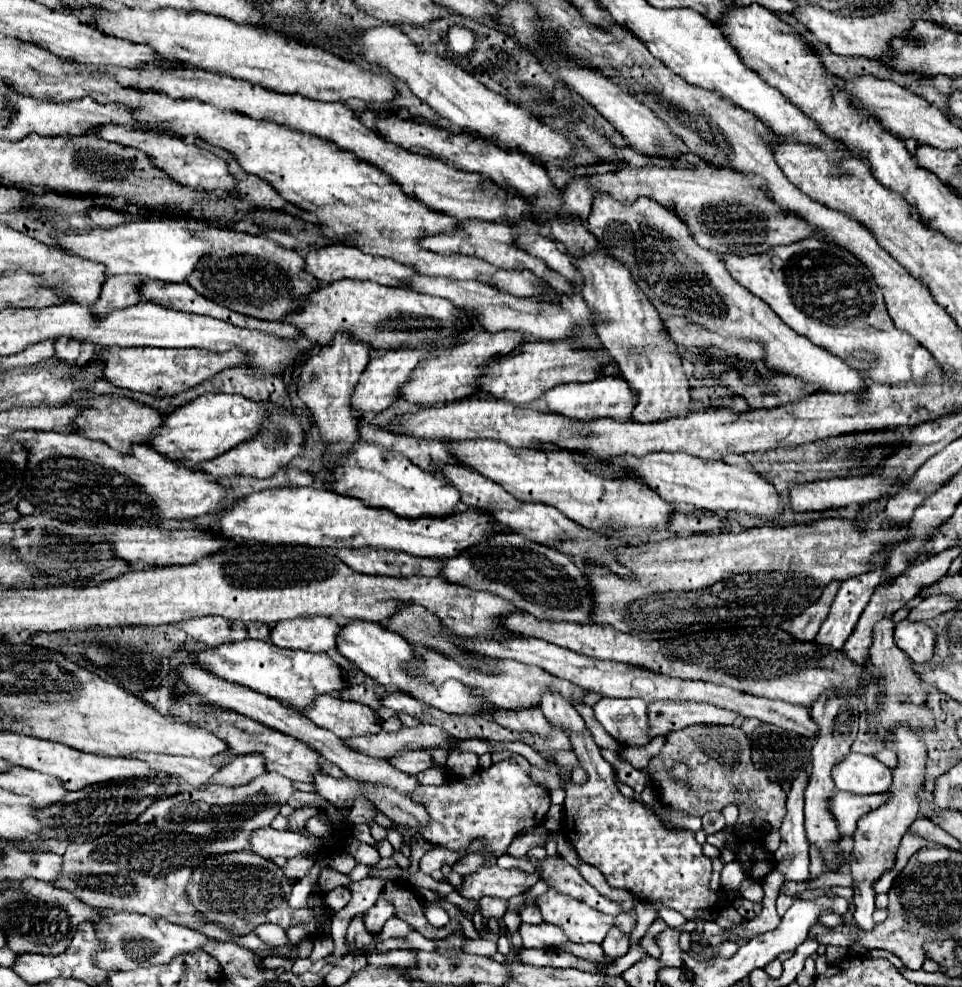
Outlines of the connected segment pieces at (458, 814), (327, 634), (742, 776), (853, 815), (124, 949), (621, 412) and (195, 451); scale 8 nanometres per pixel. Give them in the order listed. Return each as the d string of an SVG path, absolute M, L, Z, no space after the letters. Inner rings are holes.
M512 758L492 764L488 770L476 772L472 778L448 774L442 786L420 786L412 800L422 804L430 816L430 828L422 834L424 840L434 846L462 850L470 840L484 838L488 844L482 852L492 852L494 856L502 856L518 834L542 826L552 804L550 792L534 784Z
M300 616L294 620L278 622L272 628L270 642L290 650L332 654L336 650L338 630L342 630L342 626L334 618Z
M690 726L678 730L672 736L666 736L664 748L650 760L648 768L660 784L658 796L666 806L684 810L686 814L702 816L710 810L722 810L728 804L738 804L740 820L736 824L742 824L748 830L750 842L758 836L758 832L750 828L750 822L754 818L770 822L772 828L780 828L786 816L784 790L780 788L780 784L770 782L764 772L752 766L750 742L736 726ZM674 762L684 762L690 768L690 780L686 784L668 778L668 768Z
M836 792L828 800L828 808L838 824L840 838L844 836L854 836L856 832L856 822L860 816L870 812L872 808L878 808L888 796L884 794L872 794L872 796L858 796L852 792Z
M106 910L104 920L96 922L96 930L100 940L106 942L106 950L94 958L94 964L98 964L104 970L134 970L152 964L166 964L178 954L194 954L200 952L208 942L214 942L212 938L186 926L178 926L166 920L154 920L144 914L114 910Z
M600 376L598 380L592 380L592 382L586 382L586 384L578 384L578 382L558 384L550 390L546 390L540 398L546 400L546 404L552 412L568 416L568 418L576 418L576 420L614 418L618 422L624 422L624 420L630 418L632 408L636 404L634 392L626 384L626 380L622 380L620 376Z
M202 394L200 398L176 408L152 436L152 448L170 460L182 462L186 468L198 468L204 460L212 460L226 450L252 440L266 422L266 402L256 402L236 394Z

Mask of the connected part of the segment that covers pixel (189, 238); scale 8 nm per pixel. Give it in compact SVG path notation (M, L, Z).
M176 218L124 222L110 230L90 230L84 234L58 234L60 246L76 256L106 264L106 274L138 274L150 280L184 282L194 272L198 260L210 252L210 242L178 224Z

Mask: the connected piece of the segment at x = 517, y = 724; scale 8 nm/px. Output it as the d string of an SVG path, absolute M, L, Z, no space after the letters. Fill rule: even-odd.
M540 708L534 710L522 710L522 712L514 712L514 710L498 710L492 716L498 724L502 724L504 728L516 730L516 732L528 732L532 736L540 736L540 738L548 738L552 732L552 724L542 716Z

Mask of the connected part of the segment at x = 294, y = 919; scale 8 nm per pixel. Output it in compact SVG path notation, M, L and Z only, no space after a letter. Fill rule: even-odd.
M232 852L232 854L222 854L216 858L208 858L204 860L192 876L192 882L188 886L188 894L190 894L190 902L210 920L218 922L220 926L232 926L238 930L238 936L250 934L258 924L262 922L274 922L278 926L282 926L284 930L294 926L294 924L308 924L310 934L314 936L316 932L316 916L332 916L334 912L324 904L324 900L320 896L310 896L308 900L308 908L302 910L294 910L286 904L286 898L292 892L292 884L288 882L288 876L282 874L282 870L254 854L254 852Z

